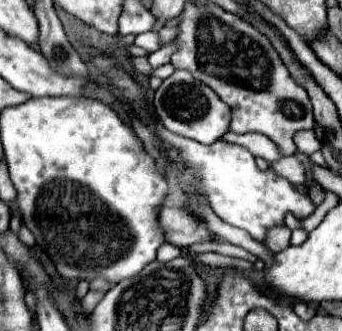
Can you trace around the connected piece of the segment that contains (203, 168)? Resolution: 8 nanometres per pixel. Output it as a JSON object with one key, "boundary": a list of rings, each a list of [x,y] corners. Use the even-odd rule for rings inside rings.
{"boundary":[[[159,121],[157,133],[169,147],[175,147],[181,153],[187,167],[197,175],[199,187],[209,199],[215,215],[233,227],[245,229],[257,241],[265,239],[267,229],[271,229],[273,225],[281,225],[287,211],[291,211],[297,219],[305,219],[315,211],[311,199],[295,191],[287,179],[279,177],[273,169],[259,171],[255,157],[241,145],[231,145],[223,141],[203,145],[193,139],[169,133]]]}

